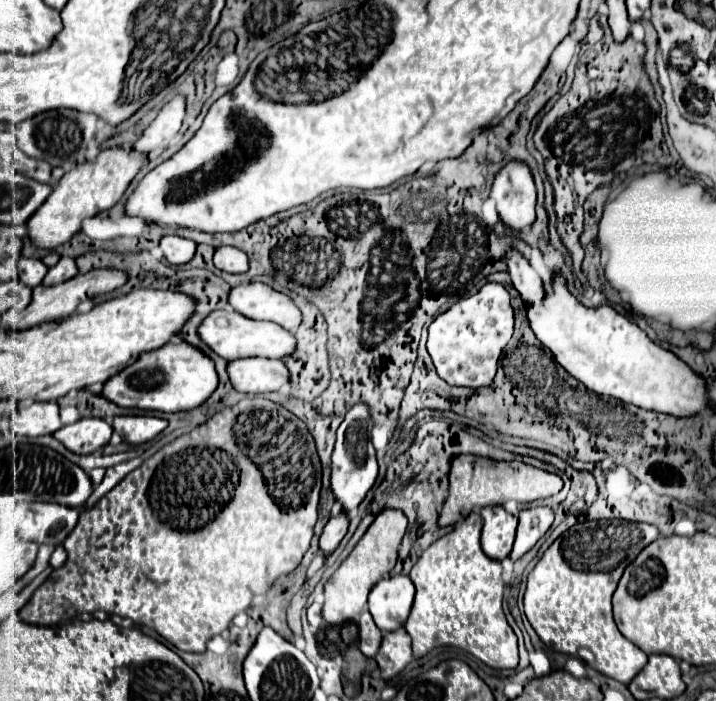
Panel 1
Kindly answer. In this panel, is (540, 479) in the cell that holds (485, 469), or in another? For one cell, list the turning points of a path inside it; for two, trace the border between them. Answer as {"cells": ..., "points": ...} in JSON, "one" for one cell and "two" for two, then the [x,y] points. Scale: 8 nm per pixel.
{"cells":"one","points":[[513,476]]}

